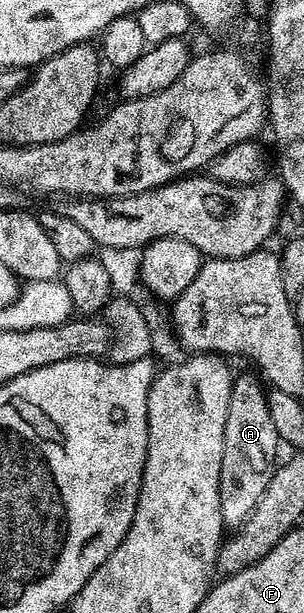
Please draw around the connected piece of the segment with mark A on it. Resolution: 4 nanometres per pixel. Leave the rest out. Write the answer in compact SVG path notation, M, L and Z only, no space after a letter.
M257 376L238 377L233 383L231 412L227 416L227 440L221 473L223 520L230 531L240 530L259 508L267 488L271 488L273 477L277 475L277 449L282 449L282 446L281 434L271 416L269 396L262 379Z

